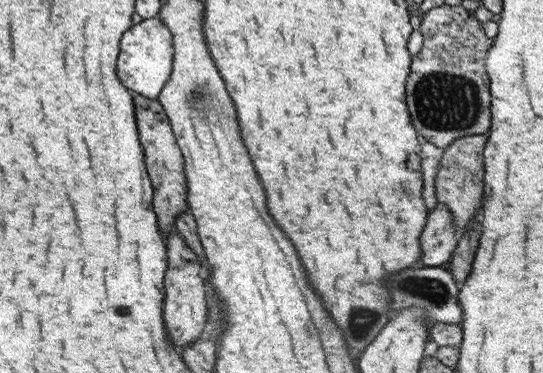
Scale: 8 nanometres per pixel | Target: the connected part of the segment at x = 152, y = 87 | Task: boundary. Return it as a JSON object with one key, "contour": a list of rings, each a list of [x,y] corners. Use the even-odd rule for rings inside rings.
{"contour":[[[143,19],[123,35],[117,60],[117,75],[126,88],[149,99],[158,99],[173,70],[173,38],[162,19]]]}

